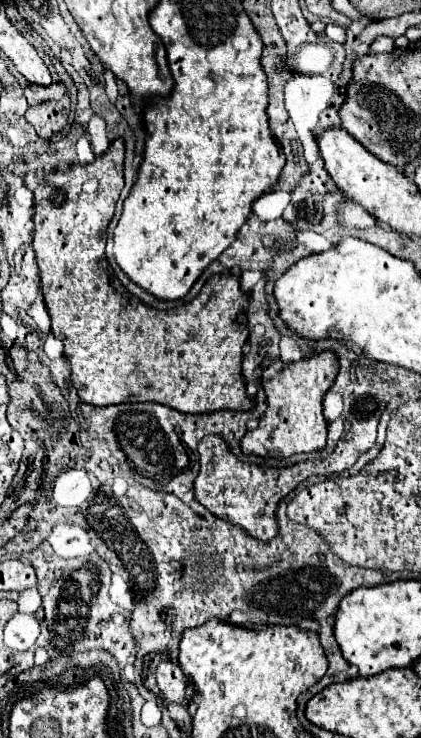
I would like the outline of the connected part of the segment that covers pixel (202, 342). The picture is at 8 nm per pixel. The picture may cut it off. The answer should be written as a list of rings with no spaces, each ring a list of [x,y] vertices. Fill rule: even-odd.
[[[114,139],[110,149],[88,165],[70,165],[68,171],[30,171],[26,187],[34,193],[34,241],[36,263],[44,289],[46,307],[52,319],[52,333],[62,339],[64,355],[70,359],[72,383],[84,403],[114,405],[158,401],[184,413],[208,413],[214,409],[250,411],[256,401],[248,397],[242,377],[242,345],[248,341],[246,309],[250,293],[240,289],[240,277],[214,275],[200,295],[180,307],[160,311],[146,307],[128,293],[114,275],[104,247],[106,229],[114,217],[118,195],[124,187],[124,141]],[[96,181],[96,189],[88,187]]]

